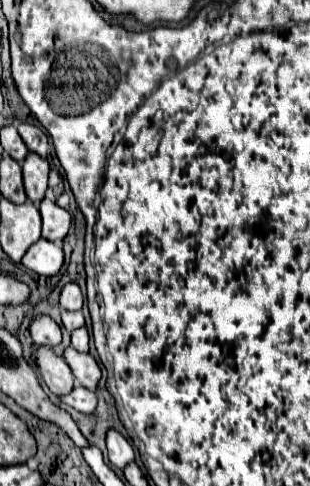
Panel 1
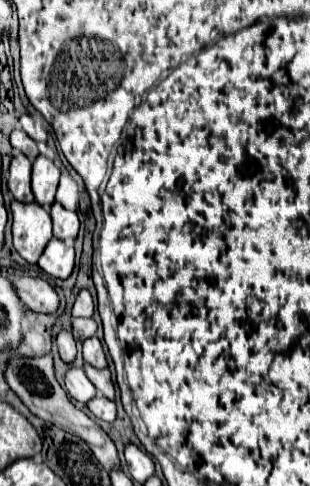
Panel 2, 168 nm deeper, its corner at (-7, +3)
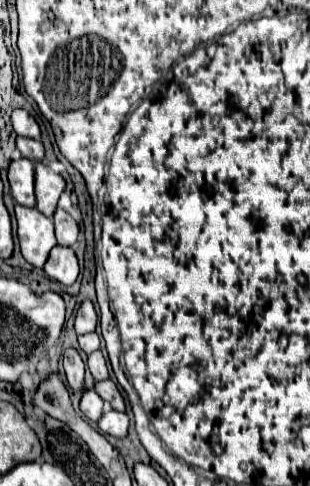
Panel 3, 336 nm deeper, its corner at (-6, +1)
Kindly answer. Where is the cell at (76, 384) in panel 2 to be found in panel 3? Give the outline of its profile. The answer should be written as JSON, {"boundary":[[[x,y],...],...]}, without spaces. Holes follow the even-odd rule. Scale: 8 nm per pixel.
{"boundary":[[[85,388],[83,394],[81,394],[79,408],[81,408],[81,412],[83,412],[89,420],[97,422],[99,416],[101,416],[101,412],[103,412],[103,400],[99,400],[99,394],[97,394],[93,388]]]}

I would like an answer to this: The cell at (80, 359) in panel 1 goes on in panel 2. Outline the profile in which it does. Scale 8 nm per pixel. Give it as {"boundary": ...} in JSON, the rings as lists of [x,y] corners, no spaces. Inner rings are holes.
{"boundary":[[[84,366],[84,372],[88,376],[88,380],[96,386],[96,390],[100,394],[104,394],[108,400],[114,400],[114,384],[112,384],[112,378],[110,378],[110,370],[96,370],[92,366]]]}

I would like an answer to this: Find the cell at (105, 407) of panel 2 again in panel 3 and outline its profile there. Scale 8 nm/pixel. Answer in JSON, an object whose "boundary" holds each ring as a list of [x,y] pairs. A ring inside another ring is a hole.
{"boundary":[[[105,408],[97,426],[99,426],[99,430],[103,430],[103,432],[115,436],[115,438],[123,438],[123,436],[127,436],[129,418],[127,418],[125,412],[115,412],[113,408]]]}

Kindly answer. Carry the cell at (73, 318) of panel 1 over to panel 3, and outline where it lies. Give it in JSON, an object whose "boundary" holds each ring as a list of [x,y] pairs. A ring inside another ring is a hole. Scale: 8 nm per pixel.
{"boundary":[[[93,332],[93,334],[83,334],[79,336],[79,346],[85,354],[91,354],[95,350],[99,350],[99,336]]]}

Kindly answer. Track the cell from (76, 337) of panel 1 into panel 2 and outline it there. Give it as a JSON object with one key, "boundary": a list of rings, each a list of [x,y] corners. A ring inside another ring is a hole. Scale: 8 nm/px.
{"boundary":[[[96,336],[84,340],[84,362],[90,364],[90,366],[96,366],[96,368],[106,368],[108,366],[102,344]]]}

